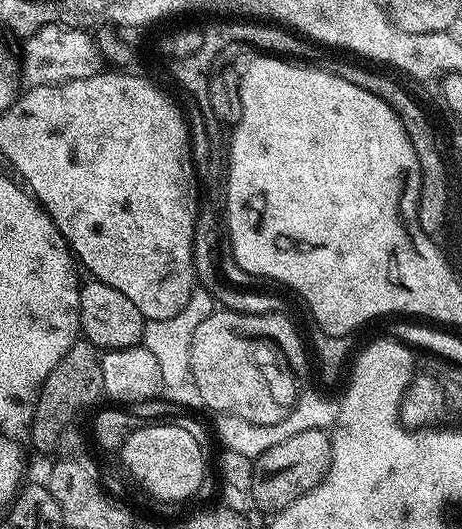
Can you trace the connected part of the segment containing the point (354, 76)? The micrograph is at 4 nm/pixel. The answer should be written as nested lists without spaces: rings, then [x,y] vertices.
[[[338,60],[338,73],[340,80],[346,80],[348,84],[356,84],[356,88],[364,88],[372,92],[380,100],[384,100],[396,112],[396,116],[404,124],[404,132],[408,132],[408,140],[412,144],[412,152],[416,152],[417,166],[422,173],[422,183],[418,193],[418,213],[416,215],[416,226],[423,234],[437,235],[437,230],[446,222],[446,166],[442,163],[442,154],[438,151],[438,138],[430,127],[424,111],[418,107],[418,102],[398,82],[377,74],[374,68],[368,68],[365,74],[362,71],[366,68],[362,64],[349,66],[346,60]]]

